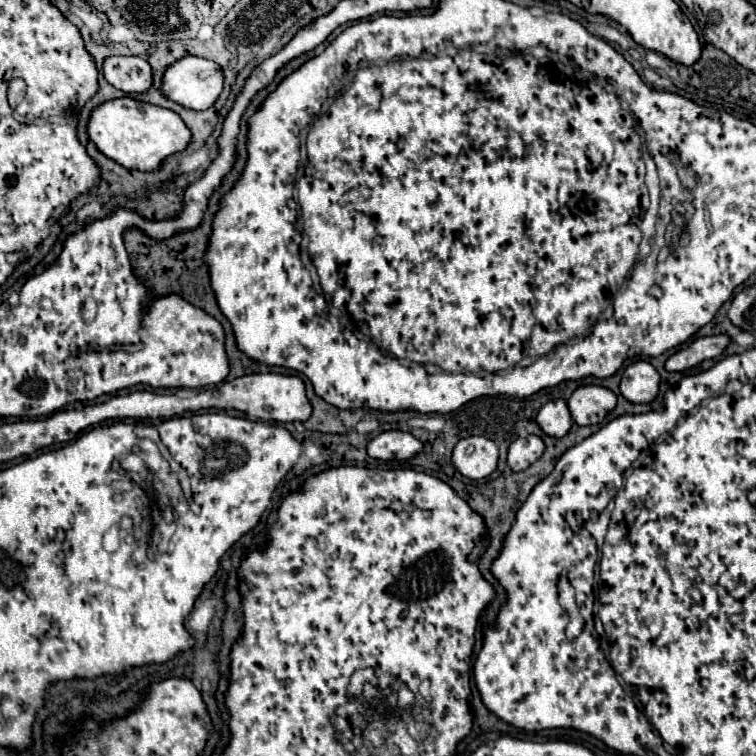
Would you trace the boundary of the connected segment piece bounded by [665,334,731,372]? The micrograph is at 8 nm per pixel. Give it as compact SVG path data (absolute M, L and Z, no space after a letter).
M725 334L697 338L689 346L685 346L685 348L677 350L673 356L669 356L669 360L665 362L665 368L669 372L683 372L683 370L687 370L691 366L701 364L703 360L721 356L729 342L731 342L731 338L725 336Z

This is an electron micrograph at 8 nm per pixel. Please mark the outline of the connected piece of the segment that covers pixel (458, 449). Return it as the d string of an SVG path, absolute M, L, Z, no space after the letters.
M469 436L459 440L453 450L455 468L471 480L481 480L497 468L497 444L483 436Z

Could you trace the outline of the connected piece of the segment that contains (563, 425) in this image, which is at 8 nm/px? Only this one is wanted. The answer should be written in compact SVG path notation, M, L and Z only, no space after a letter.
M563 398L547 402L537 414L537 424L541 426L541 430L553 438L565 436L571 428L571 422L571 412Z

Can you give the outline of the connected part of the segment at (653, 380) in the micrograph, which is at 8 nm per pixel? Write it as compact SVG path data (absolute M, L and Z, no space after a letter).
M639 360L625 368L621 376L621 394L629 402L651 402L659 392L659 372L647 362Z

